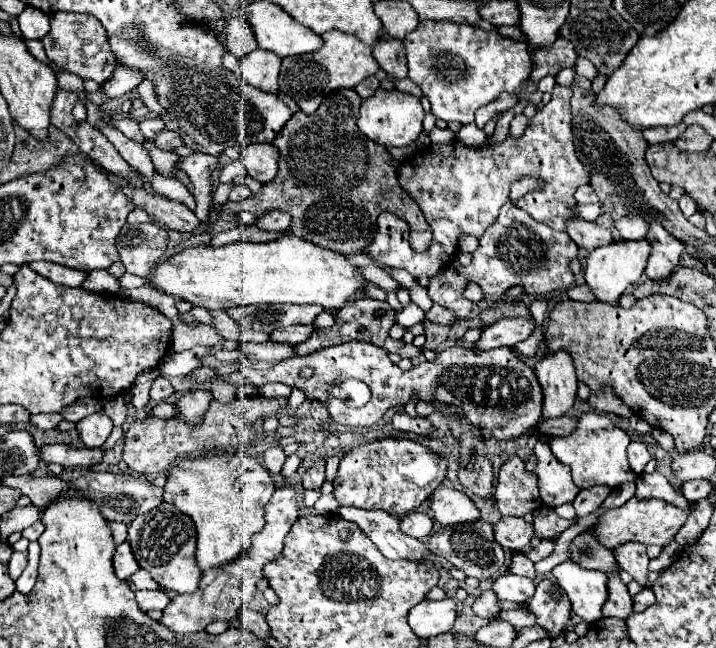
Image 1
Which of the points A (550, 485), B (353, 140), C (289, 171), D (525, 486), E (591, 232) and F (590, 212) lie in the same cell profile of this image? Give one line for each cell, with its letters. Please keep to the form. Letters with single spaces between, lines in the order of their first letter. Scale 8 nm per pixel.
A
B C
D
E
F

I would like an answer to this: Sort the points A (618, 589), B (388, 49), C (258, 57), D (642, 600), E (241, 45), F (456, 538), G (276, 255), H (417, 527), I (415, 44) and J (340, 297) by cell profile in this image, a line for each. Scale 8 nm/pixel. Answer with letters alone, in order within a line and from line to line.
A
B
C
D
E
F
G J
H
I

